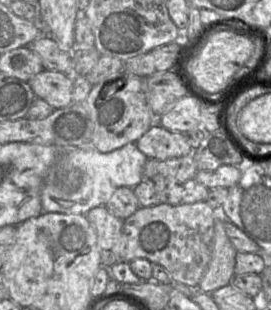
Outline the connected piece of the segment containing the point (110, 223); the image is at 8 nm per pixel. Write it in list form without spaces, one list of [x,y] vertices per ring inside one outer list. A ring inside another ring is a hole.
[[[105,206],[89,210],[85,216],[96,231],[102,267],[111,267],[124,261],[123,220],[114,216]]]

